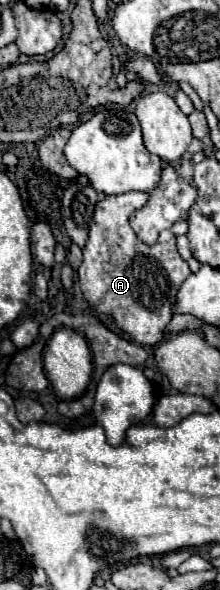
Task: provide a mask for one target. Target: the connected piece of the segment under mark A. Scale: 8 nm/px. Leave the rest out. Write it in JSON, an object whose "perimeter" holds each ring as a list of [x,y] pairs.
{"perimeter":[[[129,191],[123,195],[107,195],[103,201],[97,203],[93,223],[89,227],[89,239],[83,247],[83,261],[77,269],[77,275],[79,275],[81,291],[89,301],[89,305],[93,305],[101,313],[111,315],[117,327],[129,333],[137,343],[155,345],[167,333],[167,325],[173,317],[173,303],[177,297],[177,289],[191,275],[191,271],[189,265],[177,253],[175,235],[167,235],[165,245],[145,245],[141,239],[137,239],[137,235],[129,225],[129,213],[137,211],[137,207],[143,207],[145,203],[147,203],[147,193],[139,193],[139,191]]]}

